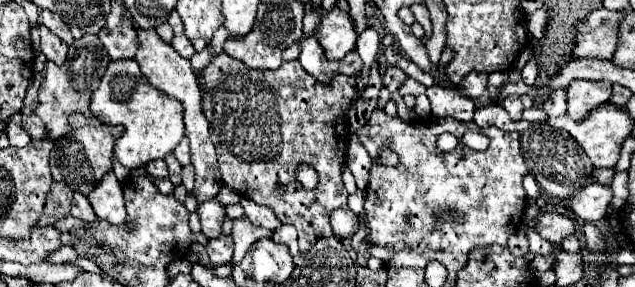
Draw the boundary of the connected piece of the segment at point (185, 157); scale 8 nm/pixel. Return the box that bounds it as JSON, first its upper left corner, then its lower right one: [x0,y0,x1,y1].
[174,137,190,165]

